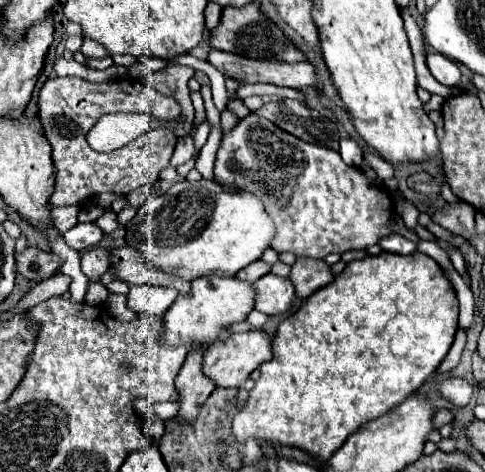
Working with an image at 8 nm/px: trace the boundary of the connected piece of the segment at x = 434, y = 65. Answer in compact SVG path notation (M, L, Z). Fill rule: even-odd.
M432 51L432 53L428 53L426 63L428 63L430 73L432 73L442 85L446 85L446 87L456 87L456 85L460 83L462 73L460 73L458 65L456 65L452 59L448 59L448 57L438 55L438 53Z

